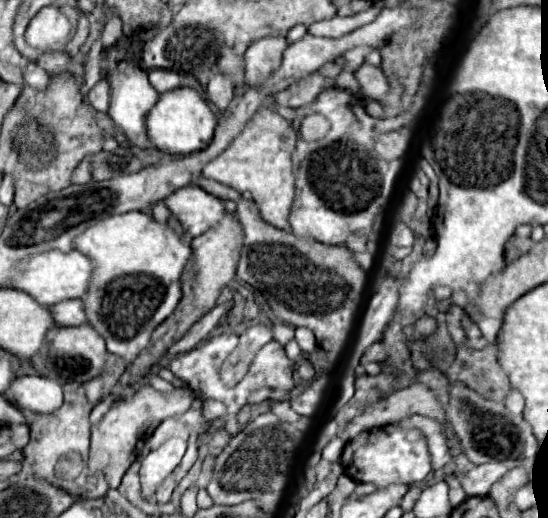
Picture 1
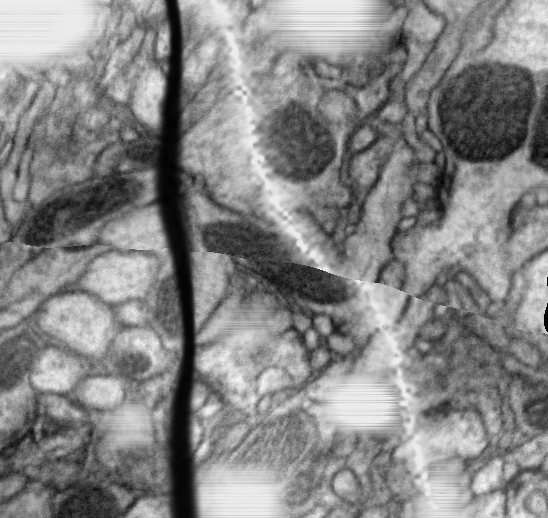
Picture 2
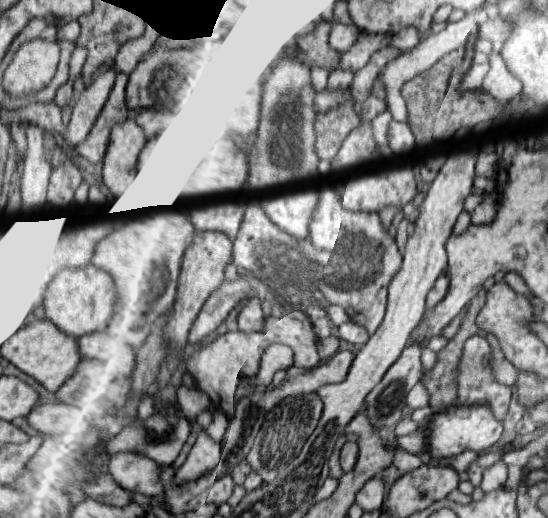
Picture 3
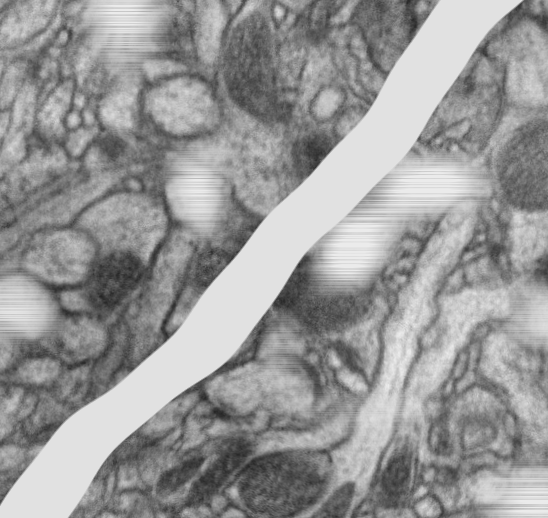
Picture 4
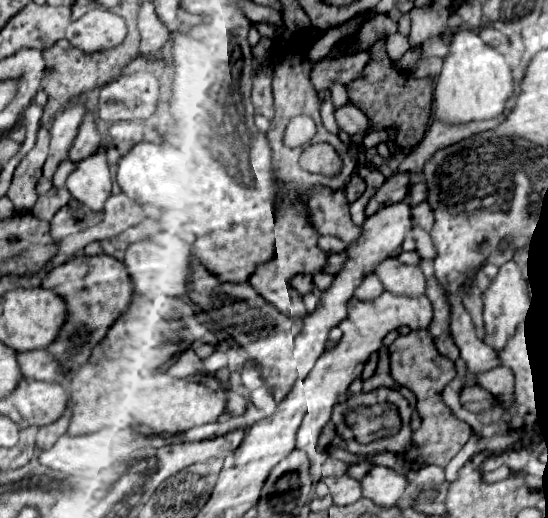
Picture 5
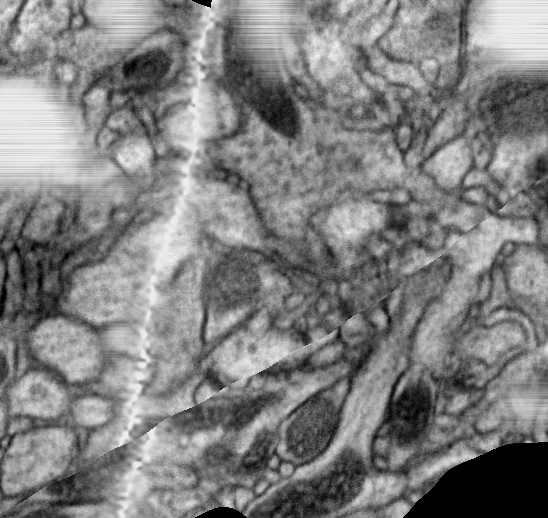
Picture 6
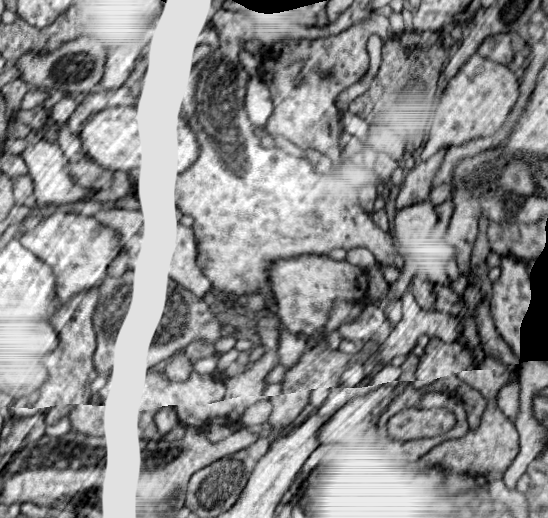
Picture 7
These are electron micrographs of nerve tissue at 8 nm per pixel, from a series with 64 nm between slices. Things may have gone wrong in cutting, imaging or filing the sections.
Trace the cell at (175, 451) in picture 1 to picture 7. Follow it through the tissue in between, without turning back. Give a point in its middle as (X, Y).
(166, 421)

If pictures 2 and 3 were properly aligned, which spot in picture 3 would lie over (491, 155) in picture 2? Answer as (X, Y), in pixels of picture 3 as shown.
(547, 145)

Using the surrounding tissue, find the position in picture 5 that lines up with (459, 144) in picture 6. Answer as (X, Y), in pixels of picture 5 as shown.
(407, 205)

